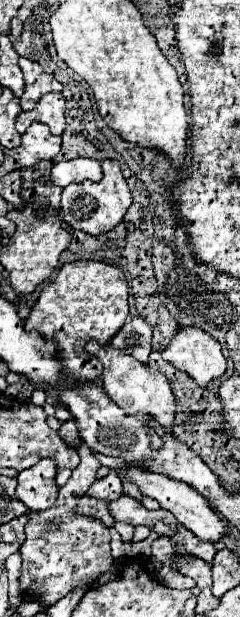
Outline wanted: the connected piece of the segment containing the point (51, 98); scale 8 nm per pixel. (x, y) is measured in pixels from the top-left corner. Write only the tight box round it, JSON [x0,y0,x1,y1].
[17,92,65,134]

